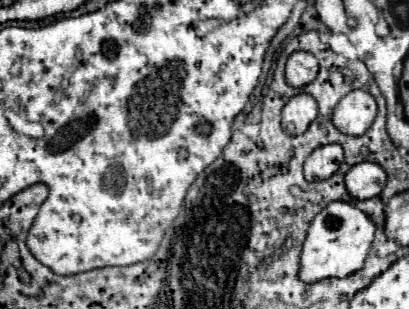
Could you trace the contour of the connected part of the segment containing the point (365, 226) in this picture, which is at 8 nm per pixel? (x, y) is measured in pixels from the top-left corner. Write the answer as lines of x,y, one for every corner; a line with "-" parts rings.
332,202
310,222
302,254
298,278
306,284
324,280
324,278
346,278
352,272
364,266
364,260
370,252
374,240
374,222
360,212
354,204

